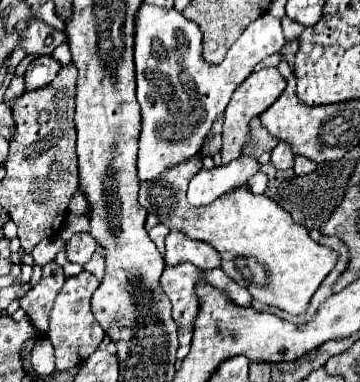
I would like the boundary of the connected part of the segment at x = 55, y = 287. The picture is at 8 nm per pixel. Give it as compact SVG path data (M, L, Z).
M55 261L43 265L43 277L41 281L25 295L21 297L21 309L29 315L29 321L35 325L39 335L45 337L47 327L49 327L49 311L51 305L61 291L65 283L63 267L57 265Z

